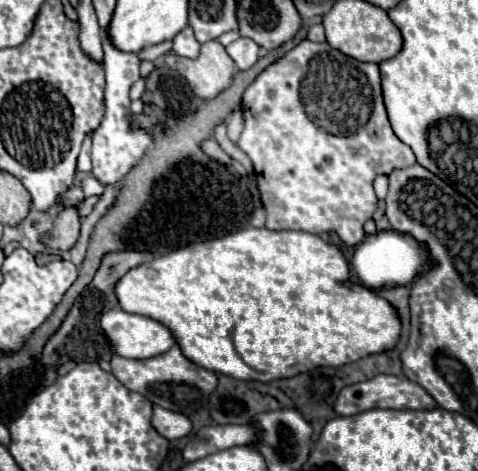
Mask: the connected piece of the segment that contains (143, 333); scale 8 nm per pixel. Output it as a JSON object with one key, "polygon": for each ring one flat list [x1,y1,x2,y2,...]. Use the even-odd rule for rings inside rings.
{"polygon":[[118,307,102,315,100,327,114,355,128,359,148,359,174,345,174,337,164,325]]}

